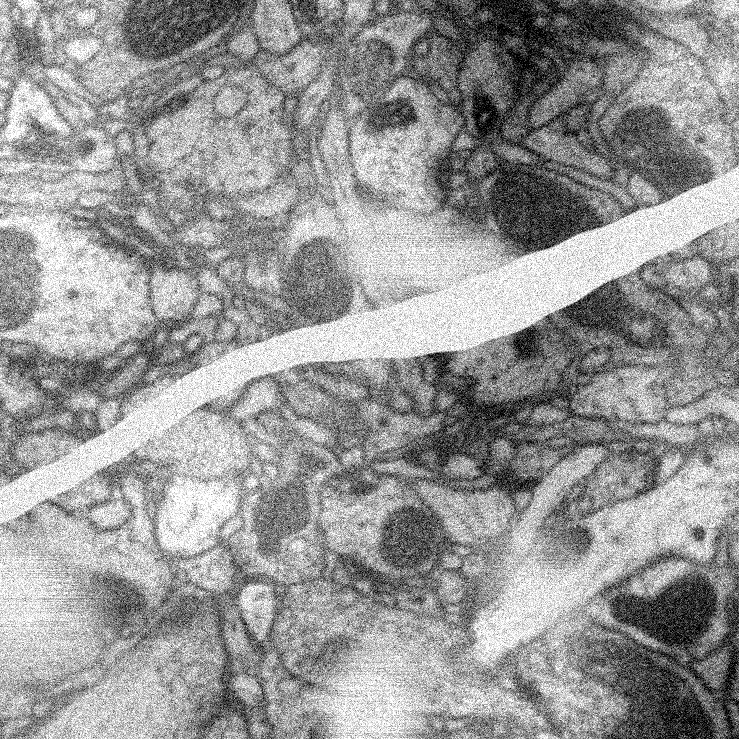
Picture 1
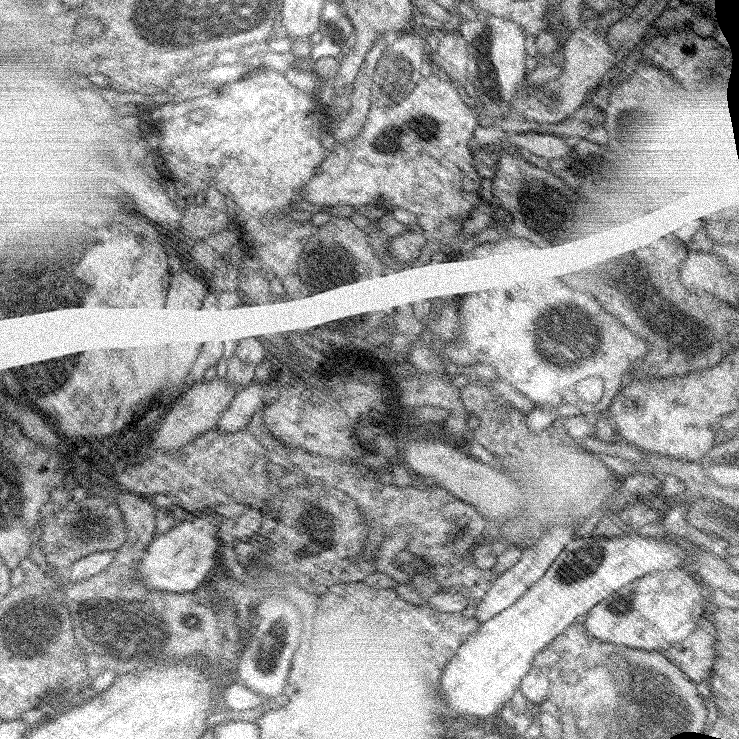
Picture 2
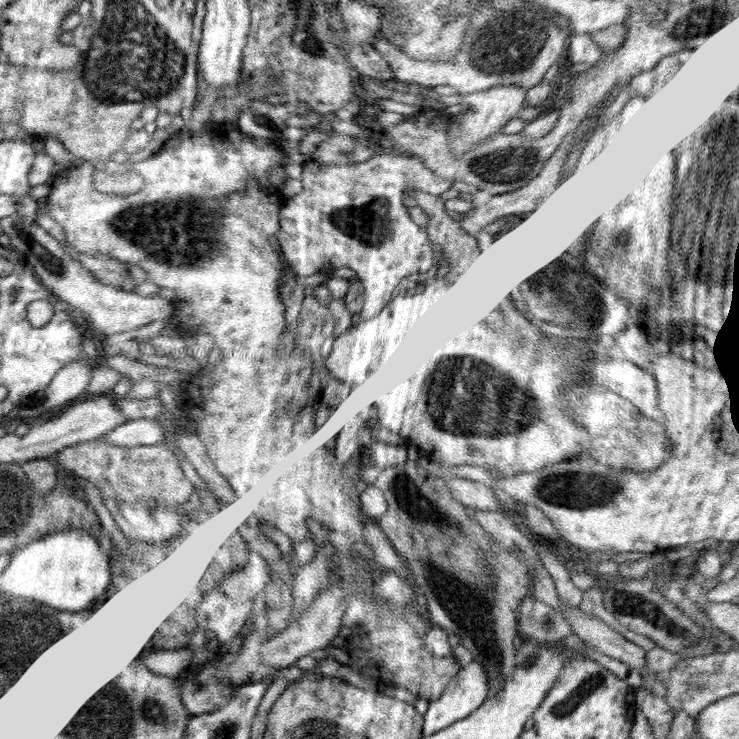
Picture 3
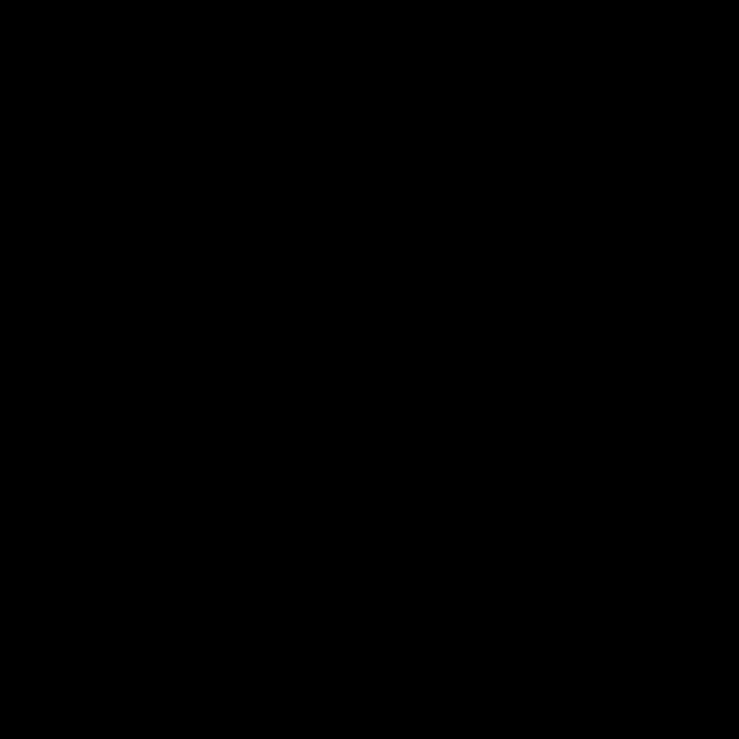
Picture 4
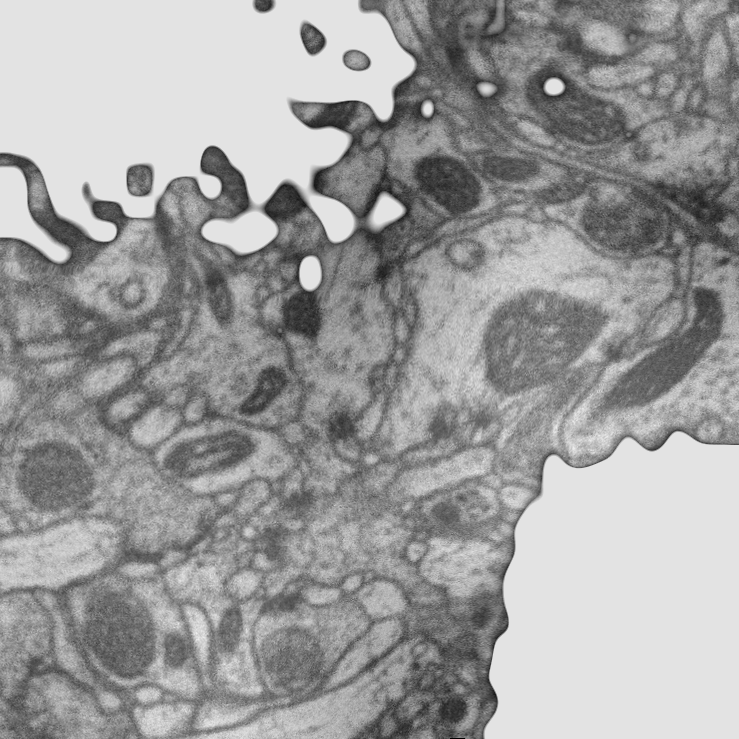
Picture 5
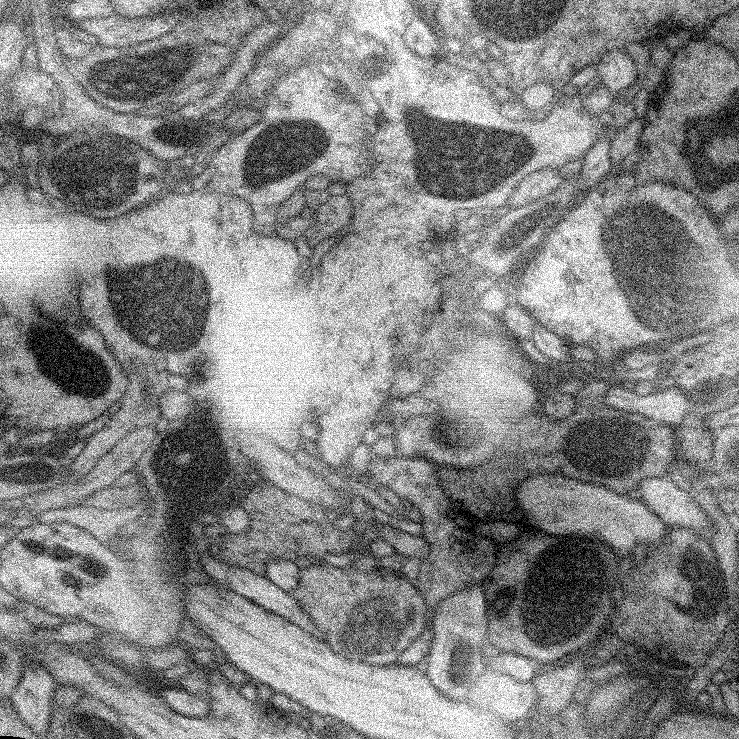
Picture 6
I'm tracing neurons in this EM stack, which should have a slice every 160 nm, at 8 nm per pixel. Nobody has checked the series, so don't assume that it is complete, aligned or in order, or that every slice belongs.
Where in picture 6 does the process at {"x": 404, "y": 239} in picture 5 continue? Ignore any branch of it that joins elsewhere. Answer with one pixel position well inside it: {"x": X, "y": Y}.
{"x": 333, "y": 217}

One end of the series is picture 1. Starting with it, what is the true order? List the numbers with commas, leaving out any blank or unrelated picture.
1, 2, 3, 6, 5

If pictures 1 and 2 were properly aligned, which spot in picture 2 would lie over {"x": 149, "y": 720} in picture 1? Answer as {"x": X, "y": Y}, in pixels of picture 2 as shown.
{"x": 144, "y": 737}

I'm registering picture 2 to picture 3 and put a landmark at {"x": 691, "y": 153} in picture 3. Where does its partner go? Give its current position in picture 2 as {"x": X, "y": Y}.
{"x": 680, "y": 72}

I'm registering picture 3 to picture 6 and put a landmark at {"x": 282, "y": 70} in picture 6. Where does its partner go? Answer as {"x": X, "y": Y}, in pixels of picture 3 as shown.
{"x": 381, "y": 164}

